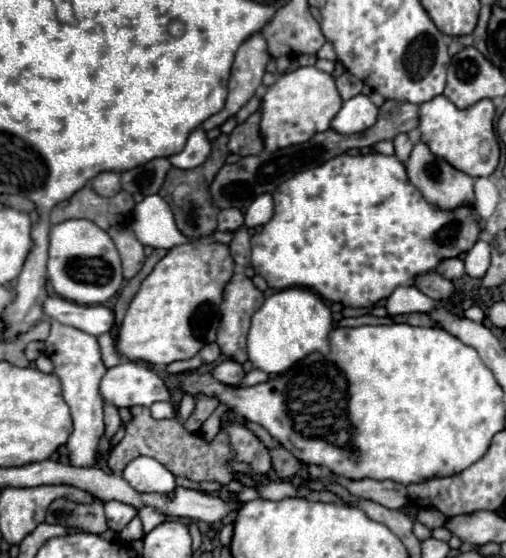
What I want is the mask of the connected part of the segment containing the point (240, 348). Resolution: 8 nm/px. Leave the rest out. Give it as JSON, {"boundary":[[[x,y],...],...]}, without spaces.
{"boundary":[[[234,274],[224,288],[218,346],[222,354],[232,356],[240,364],[244,364],[248,358],[246,336],[250,328],[250,318],[262,302],[264,294],[252,284],[246,274]]]}

